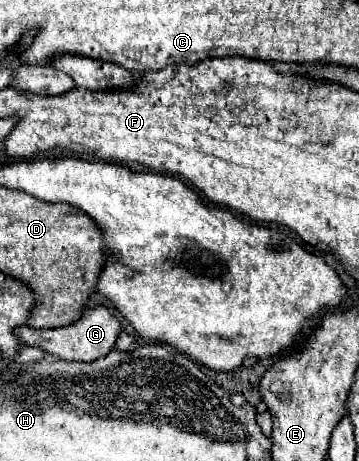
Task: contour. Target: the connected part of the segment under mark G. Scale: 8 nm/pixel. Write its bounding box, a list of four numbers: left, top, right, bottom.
[16,306,122,362]

